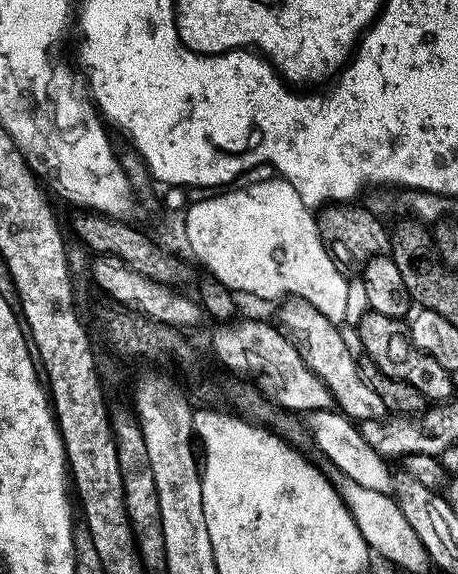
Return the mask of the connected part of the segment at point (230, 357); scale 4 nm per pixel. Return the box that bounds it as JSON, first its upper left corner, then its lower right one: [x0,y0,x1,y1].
[212,320,334,415]

